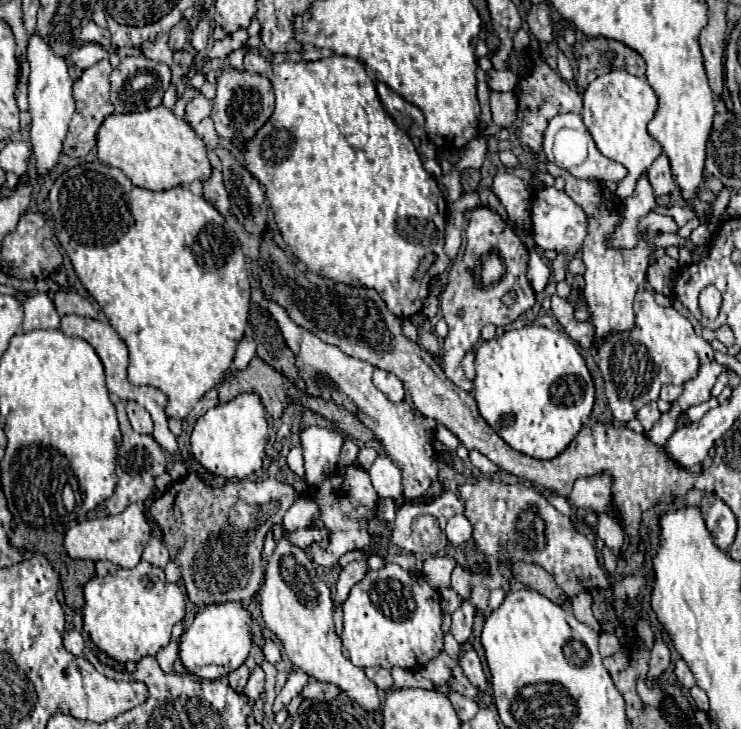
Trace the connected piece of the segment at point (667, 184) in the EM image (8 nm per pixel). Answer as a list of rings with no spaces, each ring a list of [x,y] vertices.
[[[664,153],[646,171],[646,177],[654,189],[654,195],[670,195],[672,191],[676,191],[676,183],[672,179],[670,163],[668,163],[668,157]]]

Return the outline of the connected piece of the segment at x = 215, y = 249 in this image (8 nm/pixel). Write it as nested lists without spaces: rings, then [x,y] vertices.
[[[100,161],[82,163],[74,169],[68,169],[64,175],[60,175],[56,179],[54,187],[50,189],[48,201],[50,201],[50,211],[54,217],[56,237],[58,237],[60,245],[66,249],[80,283],[98,301],[98,305],[104,311],[104,315],[108,317],[110,325],[118,331],[118,335],[122,337],[122,341],[126,343],[126,347],[130,351],[130,365],[128,365],[130,383],[160,387],[160,391],[164,391],[168,395],[166,415],[174,417],[174,419],[184,419],[190,413],[190,409],[204,397],[204,393],[208,389],[216,387],[224,379],[224,375],[234,359],[236,345],[244,337],[244,329],[248,323],[248,309],[250,309],[250,279],[248,277],[250,275],[246,269],[246,259],[244,259],[242,247],[240,247],[234,231],[226,225],[226,219],[218,213],[218,209],[210,201],[206,201],[202,195],[194,195],[192,191],[188,191],[184,187],[174,187],[174,189],[166,189],[166,191],[140,189],[140,187],[132,185],[120,169],[108,167]]]

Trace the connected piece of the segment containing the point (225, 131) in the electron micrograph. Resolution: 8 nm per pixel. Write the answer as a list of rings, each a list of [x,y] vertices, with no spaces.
[[[224,65],[220,69],[220,75],[216,77],[216,97],[212,103],[212,121],[220,137],[232,141],[234,147],[240,147],[240,139],[248,141],[272,115],[274,111],[274,91],[272,83],[258,73],[250,71],[236,71],[230,65]]]

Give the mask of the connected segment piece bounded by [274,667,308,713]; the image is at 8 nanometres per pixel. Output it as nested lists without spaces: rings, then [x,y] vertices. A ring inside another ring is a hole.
[[[294,667],[290,679],[286,681],[284,689],[278,693],[278,697],[276,697],[276,701],[274,701],[274,713],[286,709],[288,703],[290,703],[290,699],[296,697],[296,695],[302,691],[302,687],[304,687],[306,683],[308,683],[308,675],[302,673],[298,667]]]

